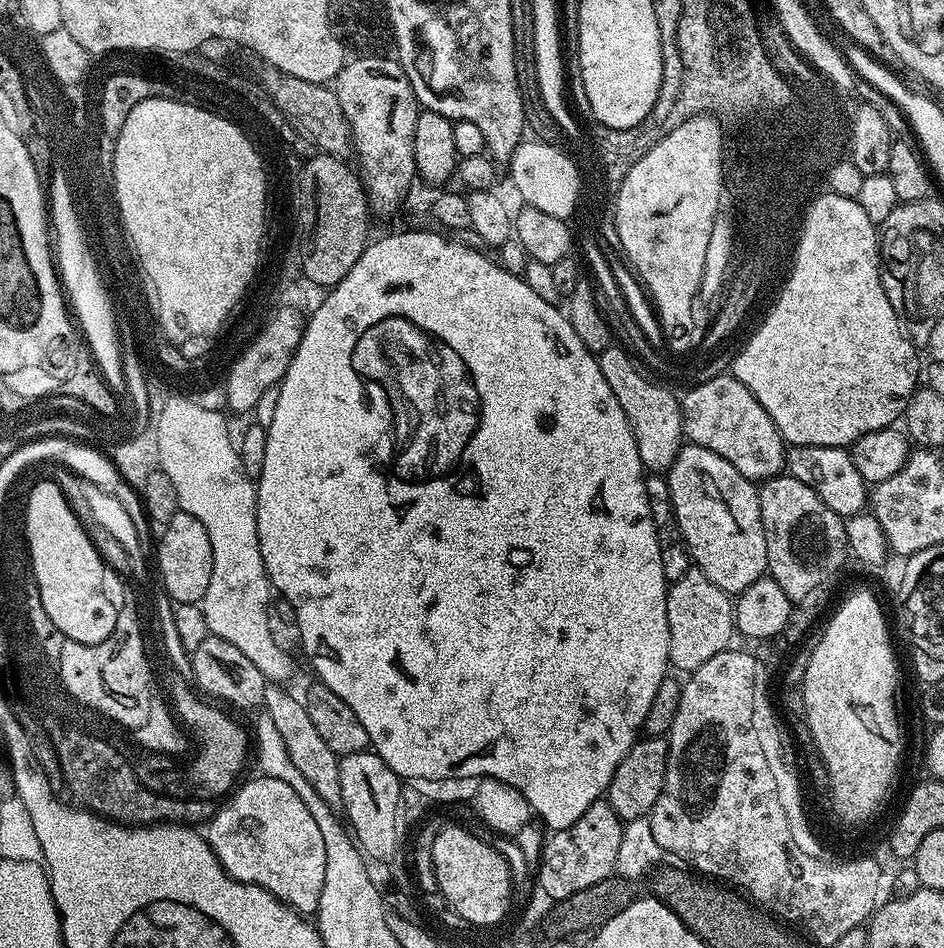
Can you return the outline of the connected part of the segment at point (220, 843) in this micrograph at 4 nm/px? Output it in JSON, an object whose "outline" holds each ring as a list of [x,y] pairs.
{"outline":[[[257,775],[257,780],[248,780],[244,785],[240,784],[235,789],[230,806],[222,807],[216,817],[210,819],[206,824],[206,839],[208,845],[212,847],[212,853],[218,858],[218,862],[228,874],[236,880],[241,880],[244,884],[253,884],[259,888],[265,888],[270,894],[274,894],[282,903],[301,914],[315,914],[320,905],[322,898],[322,882],[326,882],[326,846],[322,843],[322,834],[318,830],[314,817],[311,816],[310,810],[306,810],[306,802],[302,802],[302,798],[298,798],[298,794],[294,794],[291,786],[286,786],[286,782],[278,782],[278,778],[270,778],[269,776]]]}

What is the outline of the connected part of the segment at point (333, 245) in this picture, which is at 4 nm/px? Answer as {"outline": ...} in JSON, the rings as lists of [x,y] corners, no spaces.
{"outline":[[[316,154],[316,164],[312,164],[312,172],[316,172],[316,180],[320,180],[320,232],[316,232],[312,266],[318,272],[328,272],[328,276],[314,277],[325,283],[340,280],[340,276],[346,278],[344,271],[347,271],[348,265],[352,264],[352,260],[358,262],[370,243],[368,193],[364,191],[364,181],[354,171],[353,165],[344,163],[348,162],[339,156]]]}

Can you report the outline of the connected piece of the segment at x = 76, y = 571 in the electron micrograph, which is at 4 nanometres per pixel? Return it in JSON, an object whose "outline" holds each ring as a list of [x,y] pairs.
{"outline":[[[72,516],[58,526],[30,520],[27,528],[32,532],[32,575],[42,602],[48,603],[48,612],[56,620],[58,628],[69,632],[75,640],[86,640],[90,644],[110,638],[116,631],[120,609],[109,601],[104,585],[108,572],[104,572],[104,568],[100,568],[100,560],[92,556],[92,540],[84,540],[84,536],[80,536],[80,528],[76,528],[76,520],[72,520]]]}

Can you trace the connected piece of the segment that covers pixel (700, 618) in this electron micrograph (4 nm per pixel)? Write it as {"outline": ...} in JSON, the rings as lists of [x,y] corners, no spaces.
{"outline":[[[689,566],[686,574],[682,578],[671,581],[668,586],[668,597],[666,598],[666,622],[668,623],[668,662],[673,669],[691,674],[702,666],[702,662],[710,662],[714,654],[729,651],[728,644],[734,637],[736,626],[736,614],[734,611],[734,600],[729,593],[722,591],[706,574],[702,574],[700,569],[695,566]]]}

